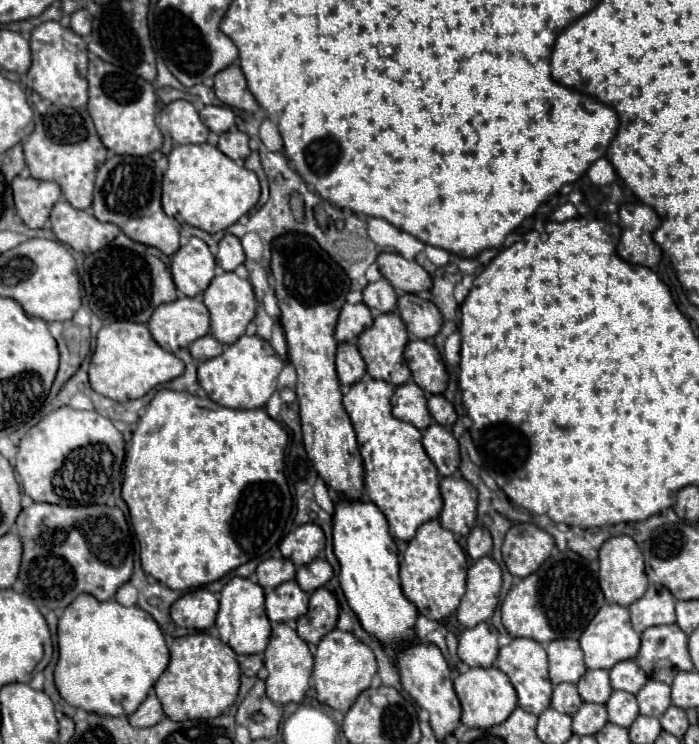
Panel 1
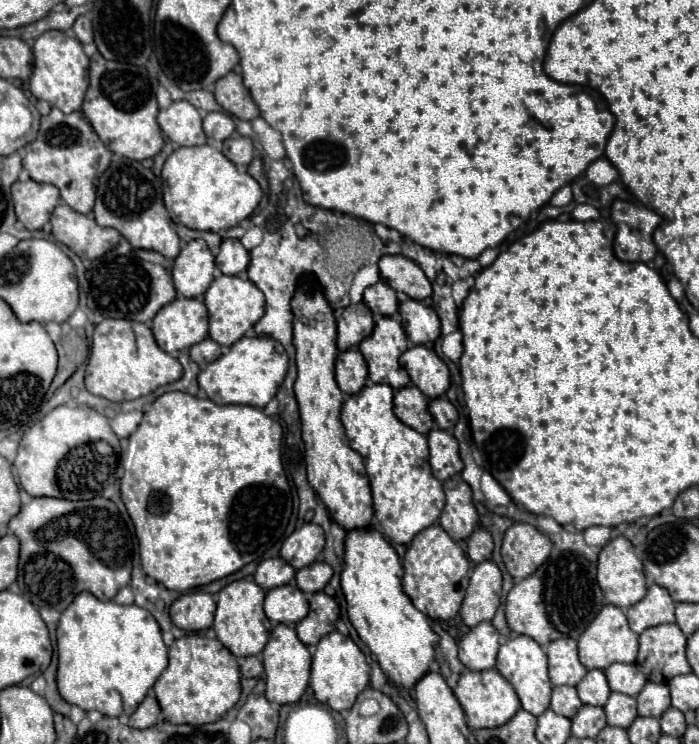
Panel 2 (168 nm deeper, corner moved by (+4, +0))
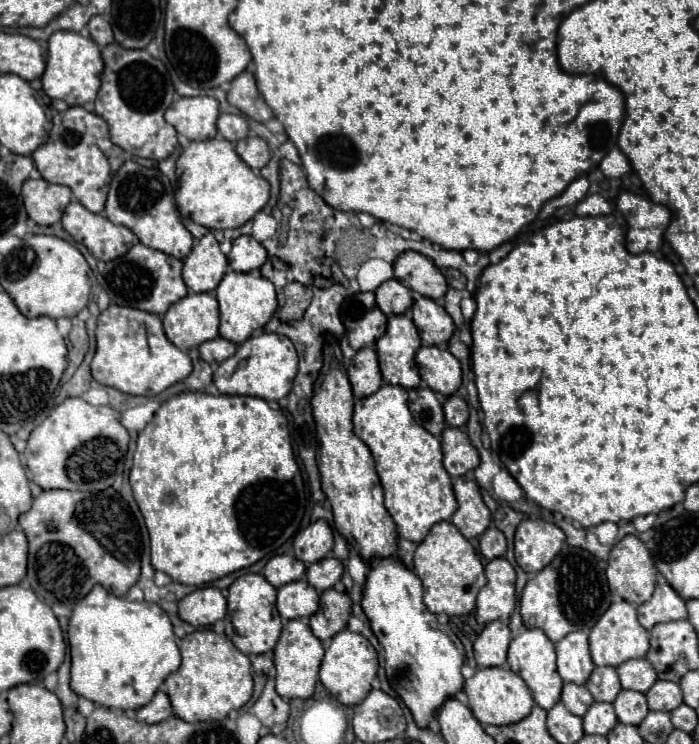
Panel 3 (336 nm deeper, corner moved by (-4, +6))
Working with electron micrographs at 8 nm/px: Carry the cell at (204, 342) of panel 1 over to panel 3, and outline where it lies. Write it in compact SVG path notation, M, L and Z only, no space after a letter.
M218 336L214 340L208 340L208 342L200 344L198 350L200 350L202 360L206 360L210 366L218 366L220 362L224 362L226 358L230 358L236 352L236 344Z

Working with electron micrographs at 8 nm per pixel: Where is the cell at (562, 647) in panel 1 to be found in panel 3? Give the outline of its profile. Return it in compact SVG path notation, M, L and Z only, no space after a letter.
M570 632L560 642L556 642L558 656L558 674L564 682L584 684L588 674L594 670L594 662L588 650L588 634L586 632Z

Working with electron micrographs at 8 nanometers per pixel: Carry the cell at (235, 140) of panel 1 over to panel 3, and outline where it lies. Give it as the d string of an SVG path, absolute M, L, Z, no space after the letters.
M246 136L246 138L238 140L236 142L236 152L252 170L260 170L270 160L268 144L258 136Z

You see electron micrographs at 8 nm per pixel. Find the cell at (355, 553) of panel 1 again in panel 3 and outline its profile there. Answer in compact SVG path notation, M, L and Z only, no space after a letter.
M370 558L368 576L362 588L362 610L370 620L370 628L376 634L386 658L386 676L396 694L410 708L418 726L428 726L430 716L442 706L442 702L462 688L460 666L464 664L464 646L450 627L442 630L438 618L428 612L422 602L420 578L404 566L402 560Z

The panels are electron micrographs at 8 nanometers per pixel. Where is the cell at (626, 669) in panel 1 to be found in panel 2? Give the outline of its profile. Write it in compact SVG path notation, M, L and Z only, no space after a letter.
M612 664L604 672L612 692L622 692L632 698L638 696L646 684L646 676L636 668L636 664Z

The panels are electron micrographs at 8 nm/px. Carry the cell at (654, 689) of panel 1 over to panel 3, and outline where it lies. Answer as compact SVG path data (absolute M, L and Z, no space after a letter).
M658 680L648 692L648 708L650 710L662 710L662 712L672 712L682 704L682 690L676 682L668 680Z

